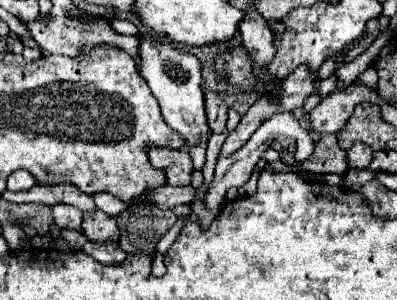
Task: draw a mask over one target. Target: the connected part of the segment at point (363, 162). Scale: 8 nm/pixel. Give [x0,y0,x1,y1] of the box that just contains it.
[348,144,372,168]

